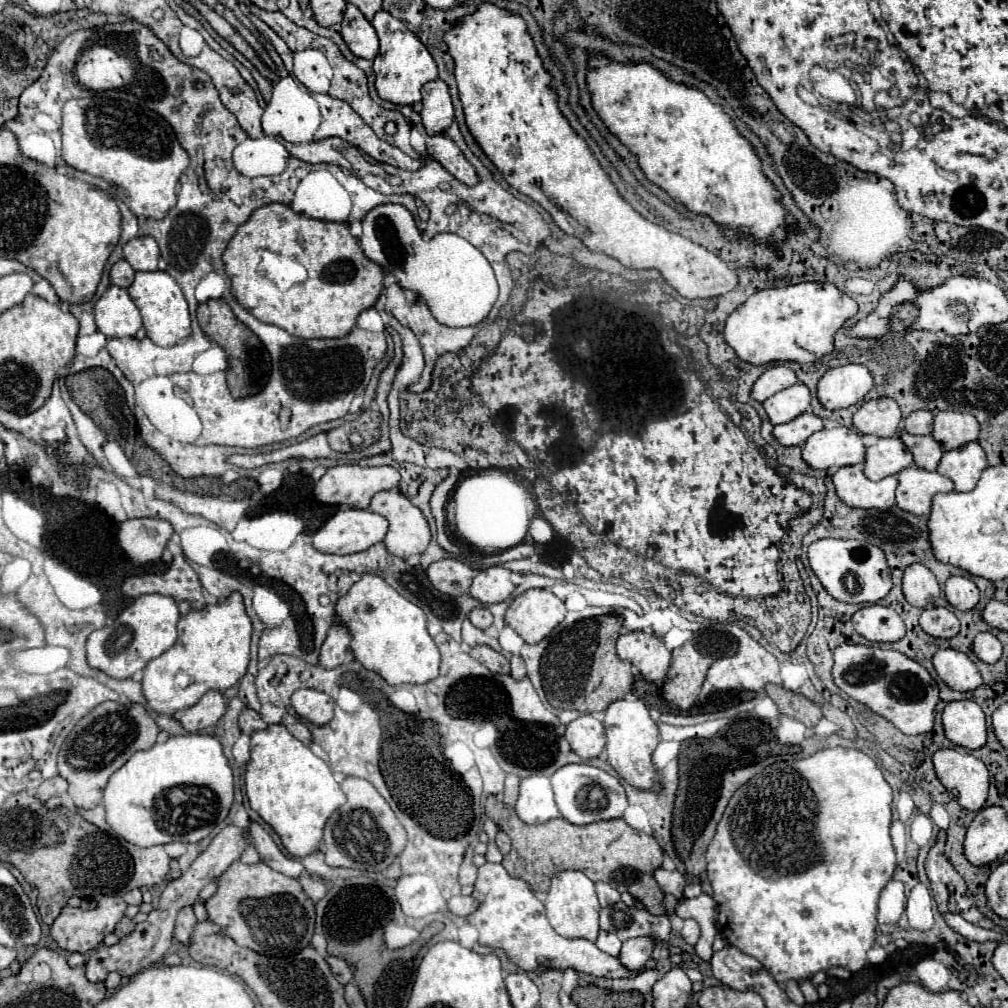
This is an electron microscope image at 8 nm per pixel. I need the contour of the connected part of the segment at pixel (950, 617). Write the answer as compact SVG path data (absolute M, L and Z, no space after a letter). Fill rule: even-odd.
M927 607L919 617L919 625L931 637L951 639L959 633L959 621L955 613L945 607Z

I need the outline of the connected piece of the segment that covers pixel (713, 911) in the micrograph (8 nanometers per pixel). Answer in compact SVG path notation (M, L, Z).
M701 893L699 897L695 899L685 899L681 903L677 903L677 917L681 919L695 919L701 927L701 937L695 945L695 951L701 959L709 961L711 955L713 955L713 939L715 939L715 933L717 933L717 905L715 901Z

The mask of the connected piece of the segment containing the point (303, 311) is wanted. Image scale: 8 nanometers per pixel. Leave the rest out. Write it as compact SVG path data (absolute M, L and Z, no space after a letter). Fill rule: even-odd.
M279 203L263 205L251 213L223 251L223 263L225 273L231 279L231 293L239 305L243 305L255 319L279 325L287 333L303 339L345 337L353 329L357 315L377 301L383 291L385 277L383 269L365 257L359 241L349 233L347 223L309 219ZM245 237L311 237L311 241L245 241Z

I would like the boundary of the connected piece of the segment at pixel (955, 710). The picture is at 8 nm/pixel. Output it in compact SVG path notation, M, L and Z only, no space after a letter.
M953 701L941 713L945 737L965 749L979 749L987 741L987 725L975 701Z

